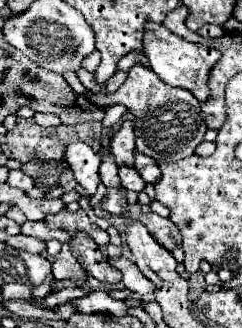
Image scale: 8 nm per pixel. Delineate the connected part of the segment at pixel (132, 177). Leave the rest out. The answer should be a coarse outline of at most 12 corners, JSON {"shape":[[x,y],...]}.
{"shape":[[119,167],[122,187],[143,191],[145,181],[135,167]]}

